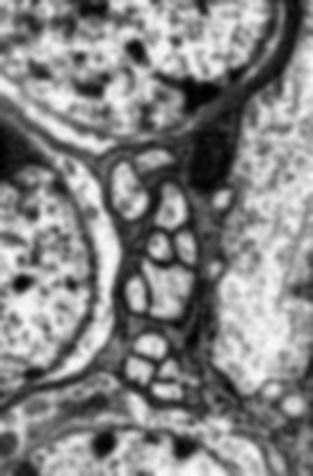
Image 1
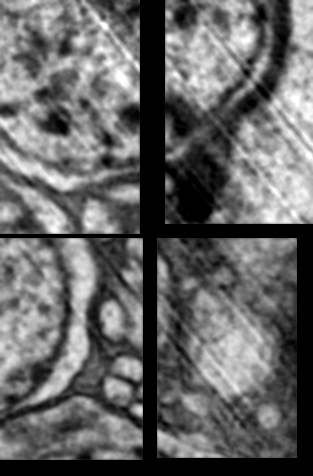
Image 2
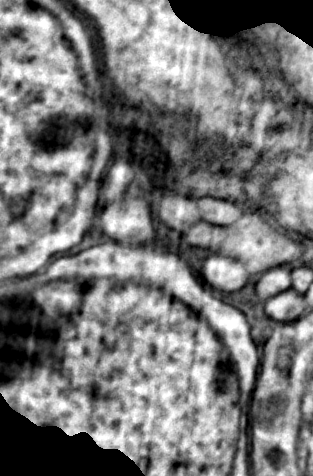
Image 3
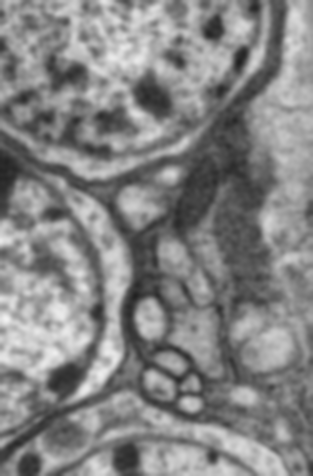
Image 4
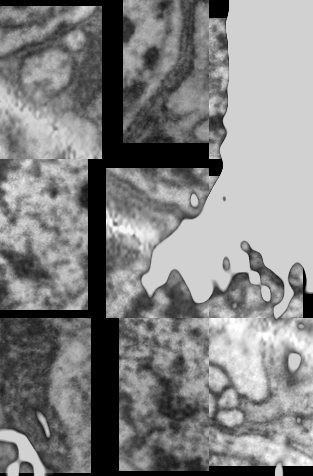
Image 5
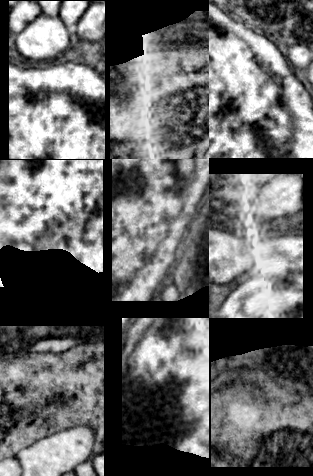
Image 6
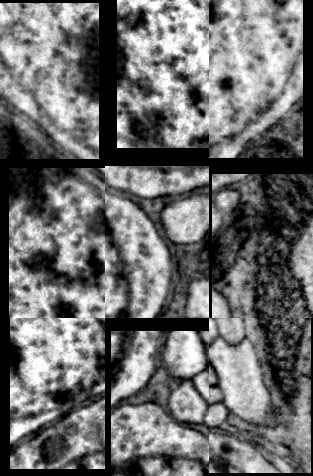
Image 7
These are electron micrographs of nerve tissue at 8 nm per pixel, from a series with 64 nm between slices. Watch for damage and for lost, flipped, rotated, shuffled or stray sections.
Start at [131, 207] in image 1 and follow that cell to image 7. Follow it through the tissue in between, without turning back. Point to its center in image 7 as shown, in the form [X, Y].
[187, 221]

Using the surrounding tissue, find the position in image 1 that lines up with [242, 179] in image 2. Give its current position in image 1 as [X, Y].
[252, 159]

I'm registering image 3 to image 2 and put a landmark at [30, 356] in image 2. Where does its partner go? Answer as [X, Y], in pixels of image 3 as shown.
[208, 363]

